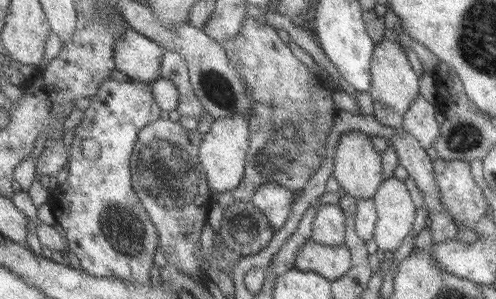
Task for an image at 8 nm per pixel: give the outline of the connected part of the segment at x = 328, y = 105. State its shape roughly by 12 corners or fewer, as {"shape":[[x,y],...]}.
{"shape":[[275,27],[224,46],[255,106],[223,209],[267,183],[302,189],[325,155],[331,93]]}

